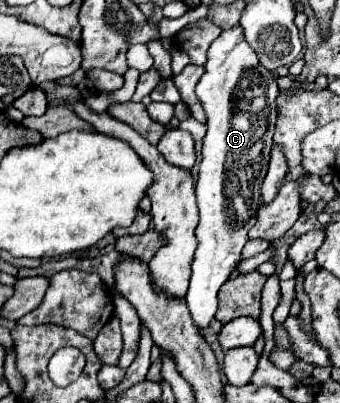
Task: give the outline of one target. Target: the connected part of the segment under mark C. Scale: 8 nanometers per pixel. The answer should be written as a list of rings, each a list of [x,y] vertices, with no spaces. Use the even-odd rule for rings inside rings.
[[[237,24],[229,30],[223,30],[219,38],[209,46],[205,74],[197,82],[195,88],[197,98],[203,104],[207,116],[207,134],[203,138],[203,162],[199,166],[199,180],[197,180],[197,204],[199,204],[199,226],[195,230],[197,236],[197,250],[193,260],[193,276],[187,290],[189,302],[187,308],[199,332],[203,334],[209,328],[211,320],[217,312],[217,292],[221,284],[229,278],[233,266],[241,258],[243,246],[249,242],[249,230],[257,222],[257,210],[261,206],[261,182],[267,174],[269,152],[273,146],[273,132],[275,132],[275,118],[277,118],[277,104],[275,98],[279,94],[277,82],[273,72],[267,68],[259,68],[259,58],[255,50],[245,42],[243,28]]]

